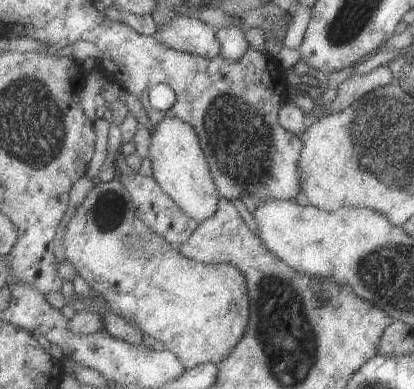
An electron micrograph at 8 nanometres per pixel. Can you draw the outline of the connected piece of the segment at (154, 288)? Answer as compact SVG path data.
M113 179L108 182L101 182L92 188L87 193L84 201L78 206L76 214L68 222L66 226L66 231L62 236L62 244L65 248L65 258L68 259L72 266L77 270L79 275L87 282L90 288L93 288L94 292L100 293L102 298L104 298L111 308L111 310L118 314L118 316L123 316L126 321L137 324L143 334L146 334L157 341L164 343L165 349L174 352L176 358L180 358L180 362L184 364L184 368L189 369L196 365L201 365L202 363L216 363L228 358L228 354L232 352L234 346L238 344L240 338L244 338L246 334L246 326L248 326L248 320L250 320L250 297L248 294L248 287L246 286L246 279L244 274L228 263L204 263L202 261L196 261L184 256L180 250L178 250L178 245L170 244L166 242L160 234L156 234L154 230L150 230L136 214L134 214L134 204L132 204L132 198L128 189L120 180Z

